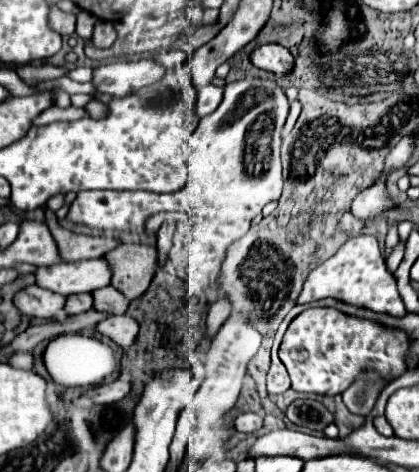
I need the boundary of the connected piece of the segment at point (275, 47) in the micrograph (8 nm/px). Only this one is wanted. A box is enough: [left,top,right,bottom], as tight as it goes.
[251,44,295,76]

